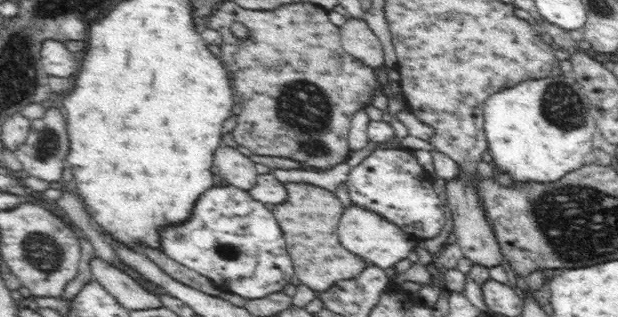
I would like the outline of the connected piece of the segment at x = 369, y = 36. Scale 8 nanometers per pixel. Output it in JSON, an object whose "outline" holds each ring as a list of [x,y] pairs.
{"outline":[[[346,19],[340,27],[344,50],[373,69],[384,65],[384,49],[377,34],[361,19]]]}

